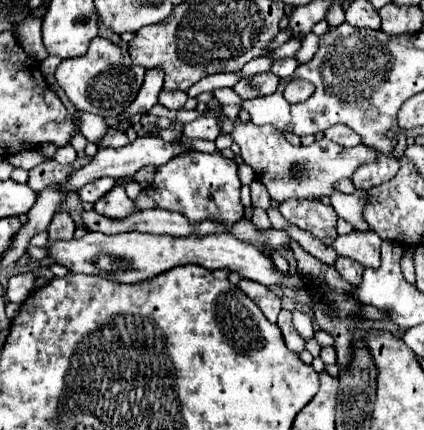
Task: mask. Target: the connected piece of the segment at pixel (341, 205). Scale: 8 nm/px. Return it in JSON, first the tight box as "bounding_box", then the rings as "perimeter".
{"bounding_box":[330,192,370,230],"perimeter":[[[334,192],[330,196],[330,200],[332,200],[332,206],[334,206],[338,218],[344,218],[357,230],[368,230],[370,228],[362,218],[362,208],[364,208],[364,204],[368,200],[366,192],[354,192],[354,194]]]}

